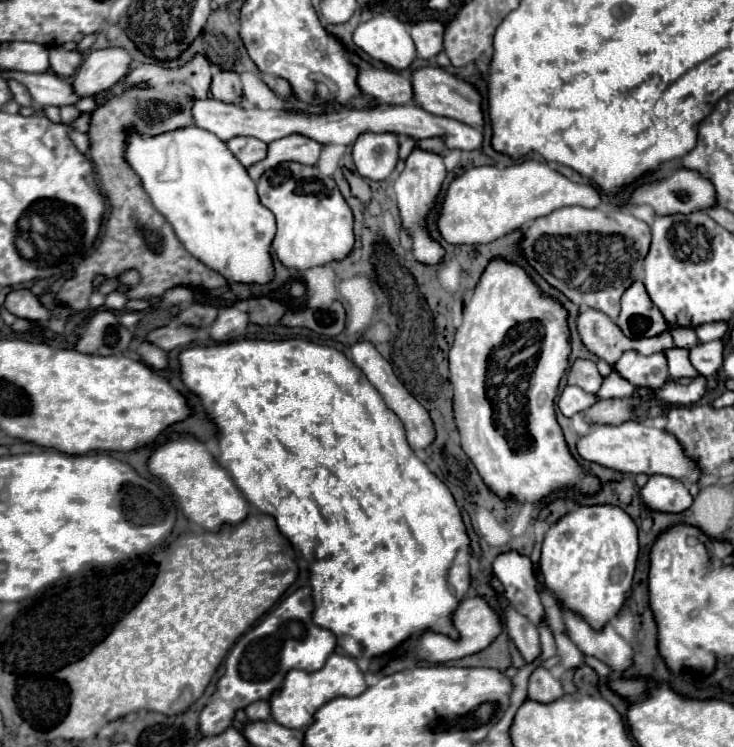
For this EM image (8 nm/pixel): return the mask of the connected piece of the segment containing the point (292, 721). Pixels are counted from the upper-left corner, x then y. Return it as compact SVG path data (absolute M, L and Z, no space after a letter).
M333 653L327 663L313 673L305 673L305 671L289 671L283 685L281 685L281 693L273 695L269 699L271 703L271 717L289 727L289 729L307 729L313 721L315 721L315 713L319 707L323 707L327 701L335 699L335 697L357 697L367 689L363 671L357 667L353 657L345 657L345 655L337 655Z

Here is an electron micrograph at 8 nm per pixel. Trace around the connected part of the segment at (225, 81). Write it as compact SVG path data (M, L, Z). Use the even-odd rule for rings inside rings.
M217 71L213 75L211 95L223 103L233 103L233 105L241 103L243 101L243 87L241 87L241 79L237 77L237 73Z

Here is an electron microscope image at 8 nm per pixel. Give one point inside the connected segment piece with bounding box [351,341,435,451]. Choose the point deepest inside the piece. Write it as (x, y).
(420, 432)

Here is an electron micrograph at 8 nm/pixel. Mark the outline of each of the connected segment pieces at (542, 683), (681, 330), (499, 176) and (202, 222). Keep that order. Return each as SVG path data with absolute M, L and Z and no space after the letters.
M537 667L529 677L529 699L537 703L551 703L563 695L561 683L545 669Z
M673 327L671 337L673 337L673 343L677 347L685 347L685 349L691 349L699 343L699 339L695 335L695 329L691 329L691 327Z
M527 159L505 169L491 165L471 167L449 185L439 217L439 231L445 241L453 245L491 243L565 205L593 209L601 203L601 193L593 185L573 183L545 161Z
M185 127L173 133L163 133L161 137L141 137L131 131L125 159L141 177L143 187L157 211L163 213L165 219L173 225L175 235L195 259L223 275L227 283L265 285L273 279L275 271L271 259L271 241L275 237L275 217L259 201L255 181L249 177L247 169L215 133L199 127Z

